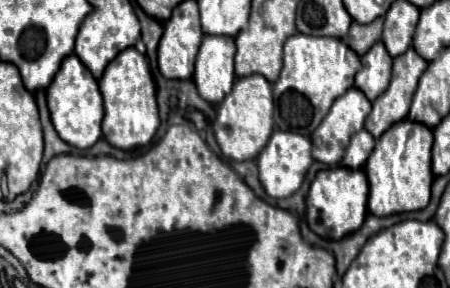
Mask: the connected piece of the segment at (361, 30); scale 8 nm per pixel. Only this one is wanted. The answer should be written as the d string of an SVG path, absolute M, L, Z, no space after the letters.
M375 19L373 23L367 23L367 25L361 25L361 23L355 23L351 25L349 29L349 35L343 39L357 55L365 55L373 43L377 43L381 39L381 33L383 33L383 19Z

